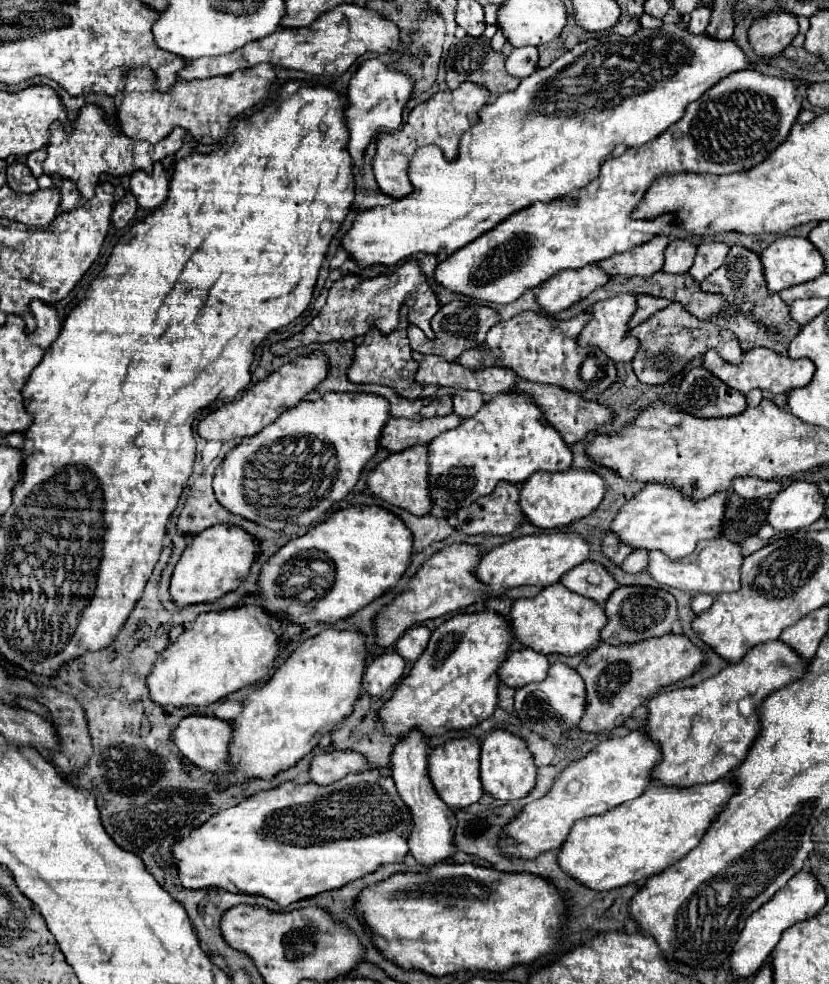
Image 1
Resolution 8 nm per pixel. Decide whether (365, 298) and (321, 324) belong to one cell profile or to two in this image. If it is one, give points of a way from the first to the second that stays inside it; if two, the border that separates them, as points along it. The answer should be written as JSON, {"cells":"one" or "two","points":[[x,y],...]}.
{"cells":"one","points":[[340,304]]}

